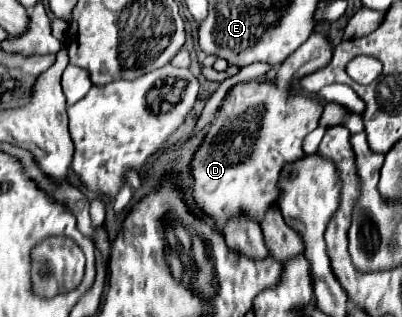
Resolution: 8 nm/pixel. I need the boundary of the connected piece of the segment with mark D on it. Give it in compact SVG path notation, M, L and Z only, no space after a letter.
M312 33L306 43L302 43L302 47L280 65L276 83L258 79L250 81L250 103L246 101L246 83L238 83L228 91L220 113L208 127L204 143L192 161L194 201L206 215L216 219L218 231L222 231L228 217L236 211L246 211L262 221L266 209L272 207L278 197L278 173L286 163L304 157L302 141L318 127L324 102L312 95L290 95L288 87L326 67L332 59L332 51L334 47L326 33Z

